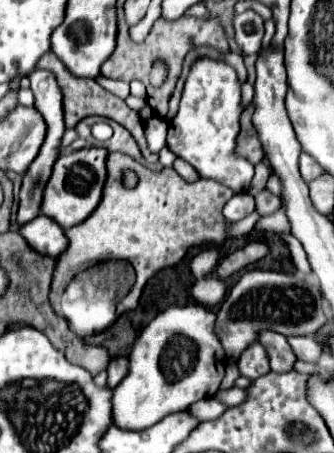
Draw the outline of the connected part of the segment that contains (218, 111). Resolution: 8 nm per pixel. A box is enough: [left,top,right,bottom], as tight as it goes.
[168,59,254,193]

